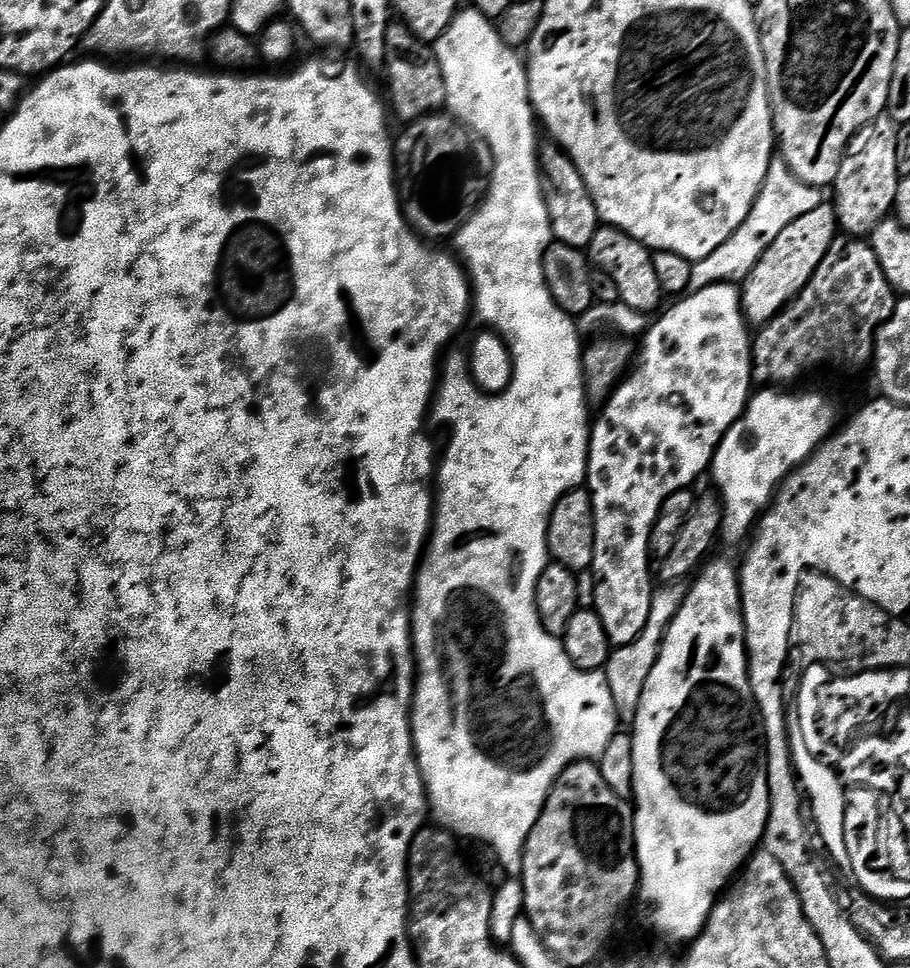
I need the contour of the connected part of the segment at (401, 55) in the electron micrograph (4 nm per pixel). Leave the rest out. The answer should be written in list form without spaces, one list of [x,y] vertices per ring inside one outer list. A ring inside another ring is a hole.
[[[399,22],[389,23],[388,29],[386,30],[386,46],[388,47],[388,49],[386,50],[386,58],[384,59],[383,71],[385,73],[388,72],[388,96],[386,92],[386,100],[390,105],[391,115],[395,117],[395,119],[397,116],[398,119],[404,120],[403,122],[411,122],[413,120],[417,120],[418,118],[422,118],[423,116],[430,116],[439,113],[441,109],[443,109],[445,105],[447,105],[448,99],[446,98],[446,82],[442,78],[442,66],[438,62],[435,51],[433,51],[433,49],[429,47],[429,45],[423,44],[422,41],[418,39],[417,36],[414,35],[414,33],[410,31],[407,26]]]

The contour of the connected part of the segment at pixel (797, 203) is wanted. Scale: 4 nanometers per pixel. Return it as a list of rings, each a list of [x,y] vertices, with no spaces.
[[[773,158],[770,170],[766,170],[766,182],[762,182],[762,190],[746,222],[742,222],[742,226],[738,226],[738,230],[734,230],[734,234],[730,234],[730,238],[726,238],[726,242],[722,242],[722,246],[714,250],[714,254],[693,263],[688,292],[706,290],[706,286],[711,284],[743,282],[750,270],[754,270],[758,258],[762,258],[762,254],[770,250],[770,242],[774,242],[774,238],[778,238],[778,234],[782,234],[782,230],[786,230],[790,222],[802,218],[802,214],[810,214],[810,210],[818,210],[818,206],[825,203],[824,195],[821,189],[796,177],[785,160]]]

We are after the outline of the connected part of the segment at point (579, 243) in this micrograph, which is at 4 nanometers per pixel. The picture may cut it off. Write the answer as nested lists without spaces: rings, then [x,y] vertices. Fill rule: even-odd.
[[[555,143],[541,147],[538,152],[538,163],[544,185],[544,201],[550,214],[553,237],[561,244],[569,244],[575,248],[587,249],[588,243],[594,238],[597,228],[601,227],[600,215],[596,213],[596,203],[588,193],[582,174],[574,166],[574,162],[564,153],[563,148]]]

